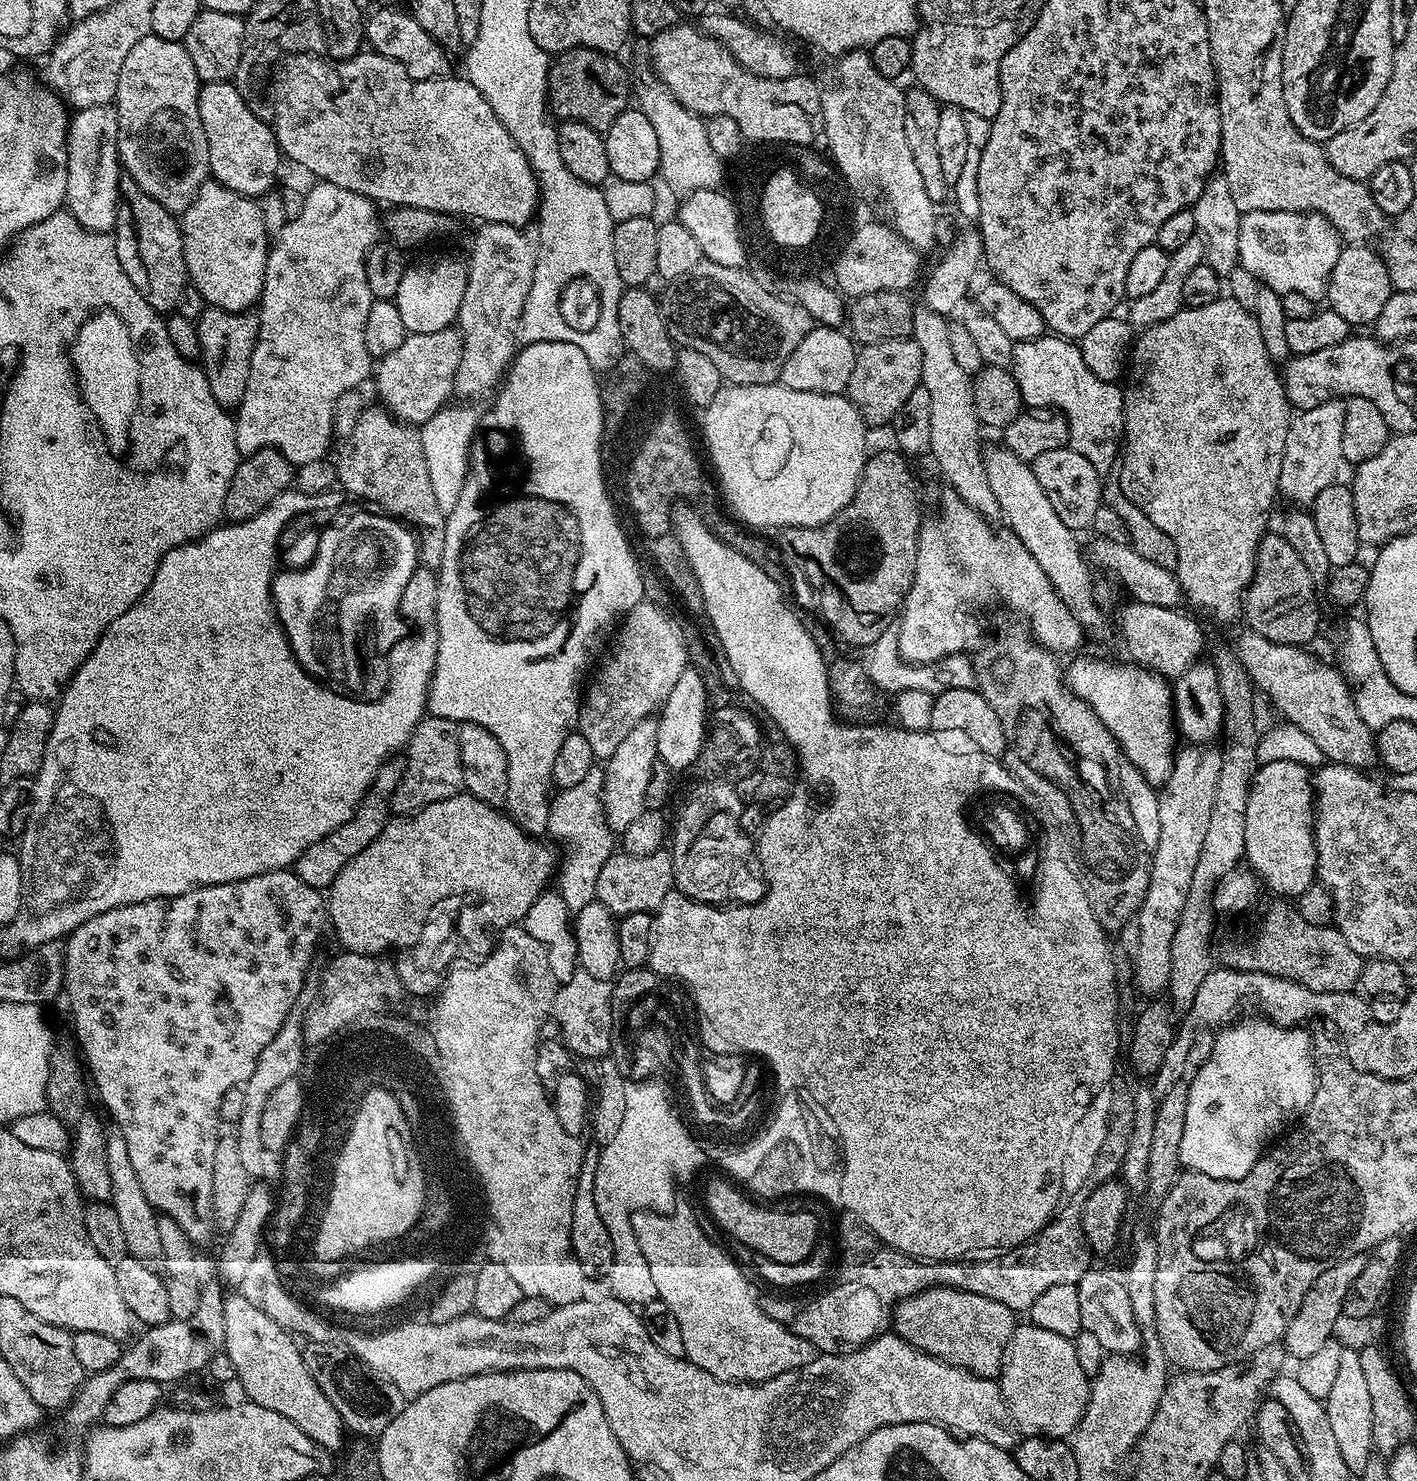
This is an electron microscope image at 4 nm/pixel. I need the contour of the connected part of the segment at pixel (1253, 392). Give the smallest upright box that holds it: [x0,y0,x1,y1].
[1118,298,1294,624]

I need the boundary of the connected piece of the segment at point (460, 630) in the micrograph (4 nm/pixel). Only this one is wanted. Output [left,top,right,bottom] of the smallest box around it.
[427,342,644,838]

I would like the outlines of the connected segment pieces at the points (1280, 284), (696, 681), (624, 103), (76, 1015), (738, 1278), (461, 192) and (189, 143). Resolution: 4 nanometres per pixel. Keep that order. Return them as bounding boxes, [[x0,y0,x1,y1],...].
[[1238,210,1342,298],[656,667,710,774],[548,48,630,134],[63,870,326,1246],[632,1208,816,1384],[270,50,540,225],[114,34,210,214]]

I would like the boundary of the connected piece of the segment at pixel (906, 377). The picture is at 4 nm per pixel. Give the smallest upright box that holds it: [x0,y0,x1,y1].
[846,337,922,426]

